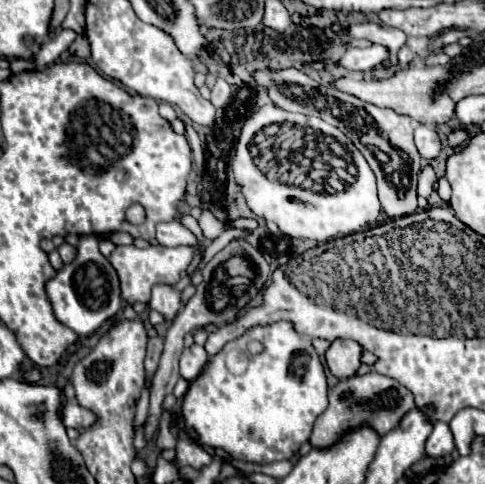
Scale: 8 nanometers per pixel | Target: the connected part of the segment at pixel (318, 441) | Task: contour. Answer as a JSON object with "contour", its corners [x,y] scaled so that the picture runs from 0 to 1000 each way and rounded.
{"contour":[[[769,767],[757,775],[707,783],[678,808],[678,841],[649,870],[637,915],[649,928],[678,928],[711,895],[724,895],[744,882],[765,882],[777,899],[790,903],[794,895],[810,890],[852,841],[856,841],[852,812],[806,779]]]}

